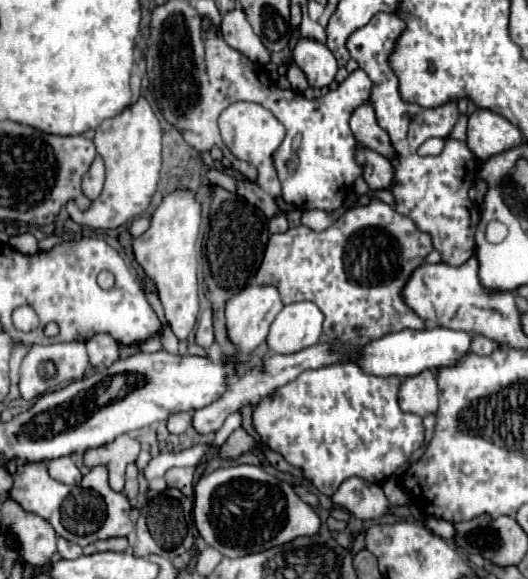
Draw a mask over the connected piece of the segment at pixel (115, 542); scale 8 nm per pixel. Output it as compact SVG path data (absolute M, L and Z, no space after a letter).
M106 539L106 541L96 541L84 547L84 555L92 555L98 551L126 551L128 541L126 539Z

